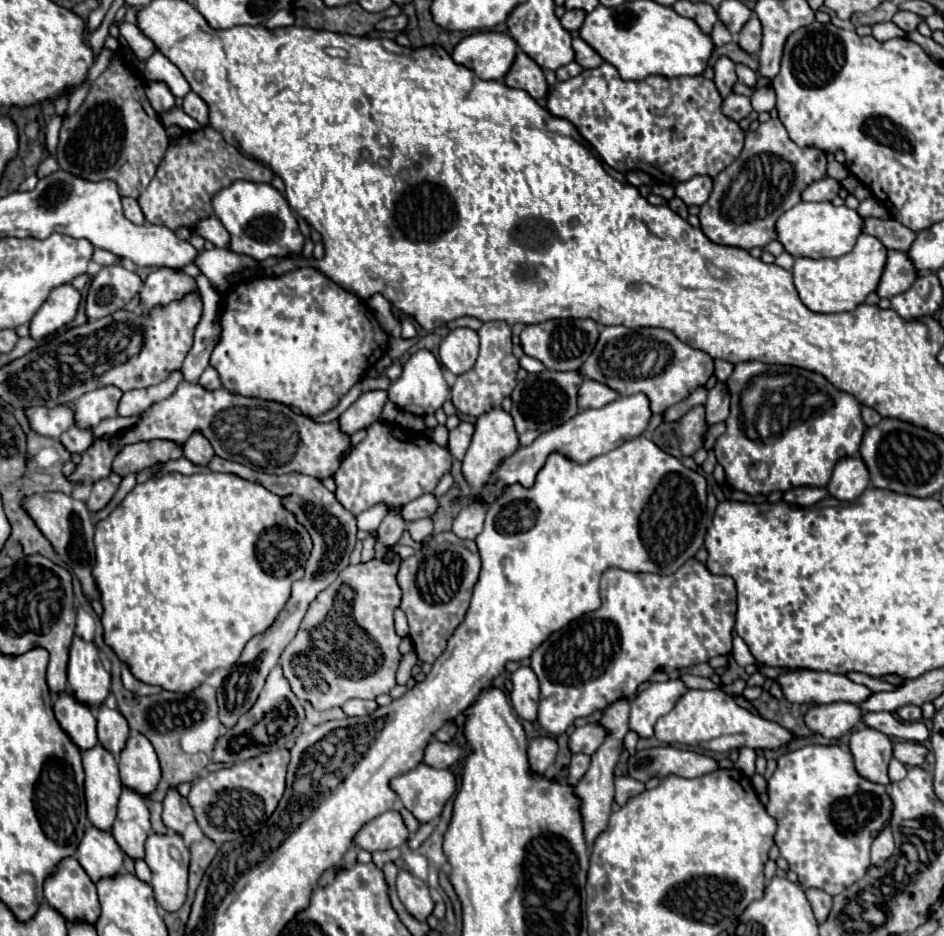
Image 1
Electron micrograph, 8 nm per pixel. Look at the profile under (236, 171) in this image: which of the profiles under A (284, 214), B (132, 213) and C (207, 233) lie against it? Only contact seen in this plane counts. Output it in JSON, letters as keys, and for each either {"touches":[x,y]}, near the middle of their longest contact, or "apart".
{"A":{"touches":[231,184]},"B":{"touches":[142,210]},"C":{"touches":[201,220]}}

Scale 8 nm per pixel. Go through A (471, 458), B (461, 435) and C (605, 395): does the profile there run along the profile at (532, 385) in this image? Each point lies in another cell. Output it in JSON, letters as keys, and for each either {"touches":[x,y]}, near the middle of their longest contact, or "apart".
{"A":{"touches":[513,423]},"B":"apart","C":{"touches":[577,394]}}

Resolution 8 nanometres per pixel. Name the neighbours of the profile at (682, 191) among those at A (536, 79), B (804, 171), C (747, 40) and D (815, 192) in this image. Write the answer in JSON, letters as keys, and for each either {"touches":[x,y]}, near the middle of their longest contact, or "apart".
{"A":"apart","B":{"touches":[710,193]},"C":"apart","D":"apart"}

